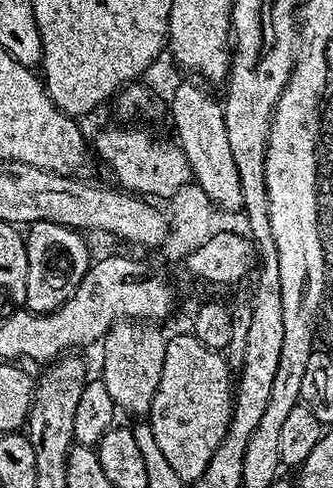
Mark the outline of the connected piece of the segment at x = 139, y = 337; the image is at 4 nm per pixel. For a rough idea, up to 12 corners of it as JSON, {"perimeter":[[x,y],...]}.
{"perimeter":[[147,320],[101,340],[116,407],[147,416],[168,335]]}

